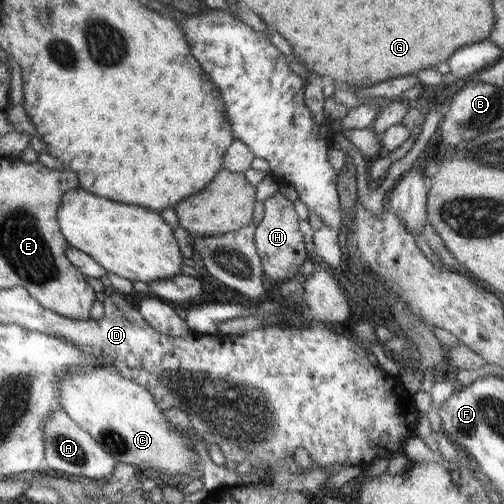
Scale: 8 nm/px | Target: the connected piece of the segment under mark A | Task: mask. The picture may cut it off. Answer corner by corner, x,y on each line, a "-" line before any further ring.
64,409
55,410
51,417
45,420
43,435
44,449
46,449
43,470
54,468
54,470
60,470
66,474
78,474
78,476
82,476
82,482
105,481
110,478
117,461
81,426
78,426

